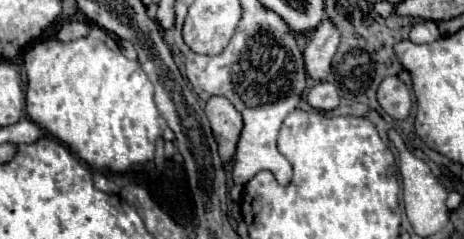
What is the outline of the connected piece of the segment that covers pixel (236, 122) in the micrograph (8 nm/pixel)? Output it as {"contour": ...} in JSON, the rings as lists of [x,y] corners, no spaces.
{"contour":[[[212,96],[208,100],[204,112],[212,124],[212,132],[214,132],[214,138],[218,142],[220,158],[224,164],[230,164],[234,154],[236,154],[238,138],[242,132],[242,124],[244,124],[242,116],[230,104],[230,100],[224,96]]]}

